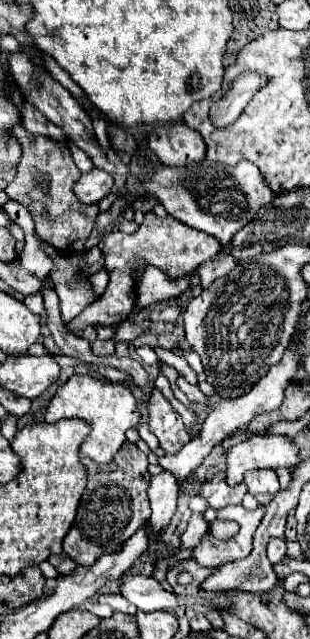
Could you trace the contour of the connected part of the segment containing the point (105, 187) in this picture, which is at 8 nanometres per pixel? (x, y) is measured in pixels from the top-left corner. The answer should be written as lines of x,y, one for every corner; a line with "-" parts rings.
93,169
75,183
75,195
83,203
99,203
113,189
113,177
103,169

